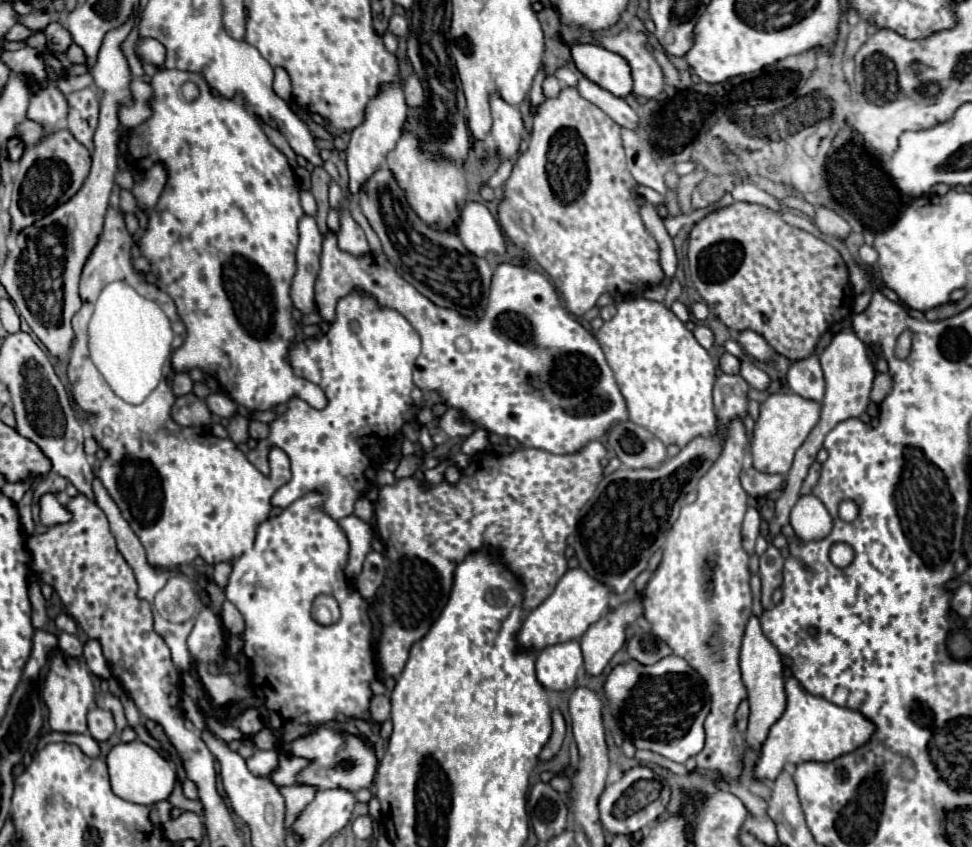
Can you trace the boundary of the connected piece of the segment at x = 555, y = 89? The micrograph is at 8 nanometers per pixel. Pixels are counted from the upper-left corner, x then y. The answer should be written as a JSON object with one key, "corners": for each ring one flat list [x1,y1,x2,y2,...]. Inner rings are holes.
{"corners":[[548,76,544,80,544,84,542,84,542,90,544,90,544,98,556,98,560,94,562,86,560,86,560,82,554,76]]}

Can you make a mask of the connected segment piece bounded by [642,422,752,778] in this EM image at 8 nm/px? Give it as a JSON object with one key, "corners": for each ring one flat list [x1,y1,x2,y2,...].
{"corners":[[734,422,730,426,730,438,726,440,722,458,708,470,708,474,698,482,698,498,696,502,684,506,680,510,680,518,672,526,666,542,660,566,652,572,650,582,644,588,642,604,644,604,644,618,650,622,652,632,662,638,674,654,686,658,698,674,702,674,710,696,712,696,712,710,704,722,706,728,706,744,702,752,696,756,698,768,720,770,732,778,740,774,742,768,742,754,744,754,744,736,734,726,734,714,742,698,746,698,746,688,740,676,740,646,746,630,746,622,752,616,752,592,750,592,750,556,742,548,742,518,748,508,748,494,740,486,740,472,742,472,742,458,746,446,746,430,742,422]]}

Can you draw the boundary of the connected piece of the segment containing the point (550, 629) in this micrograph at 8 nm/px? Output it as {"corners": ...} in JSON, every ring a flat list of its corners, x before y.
{"corners":[[582,568,568,570,556,584,556,590,552,592,552,596,548,596,538,608,534,608,526,614,522,628,516,636,518,644,522,648,542,650,544,646,558,644,564,640,580,640,584,636,584,632,594,622,598,622,602,618,602,614,608,610,610,596,612,596,612,590,606,584,594,580,586,570,582,570]]}

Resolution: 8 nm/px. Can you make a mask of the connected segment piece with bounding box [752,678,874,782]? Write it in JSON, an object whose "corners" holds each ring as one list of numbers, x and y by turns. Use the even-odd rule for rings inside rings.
{"corners":[[796,678,786,680,786,710,770,728,768,738,764,740,756,764,752,770,752,778,758,782,774,782,786,764,800,762,832,762,834,758,848,754,870,740,874,732,874,724,866,720,860,712,850,708,840,708,820,696,808,694]]}

